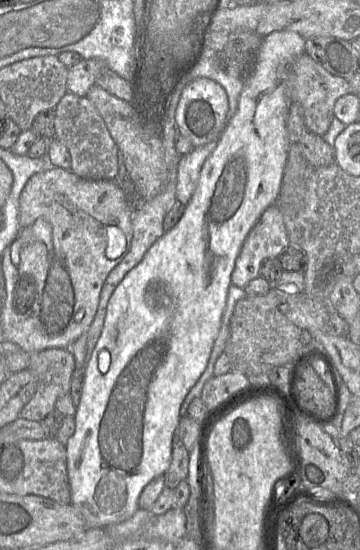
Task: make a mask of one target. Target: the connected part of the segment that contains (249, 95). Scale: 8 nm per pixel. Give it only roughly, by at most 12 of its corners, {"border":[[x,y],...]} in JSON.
{"border":[[263,37],[178,223],[114,290],[66,444],[87,528],[139,509],[292,144]]}

